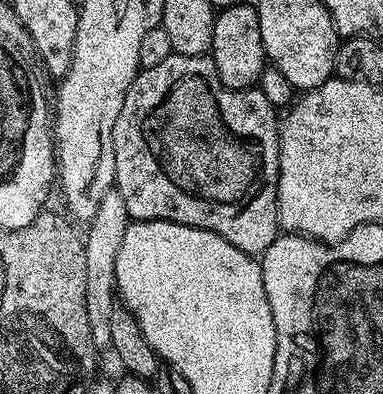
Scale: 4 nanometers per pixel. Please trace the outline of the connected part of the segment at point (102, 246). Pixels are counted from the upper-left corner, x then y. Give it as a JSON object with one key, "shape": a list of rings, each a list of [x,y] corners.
{"shape":[[[113,188],[106,192],[106,196],[102,196],[98,212],[94,212],[94,216],[87,222],[86,233],[83,235],[86,248],[86,316],[90,316],[90,336],[98,348],[108,348],[112,344],[110,312],[118,305],[116,261],[118,248],[122,248],[122,236],[126,236],[129,221],[126,204],[122,204],[122,196]]]}

